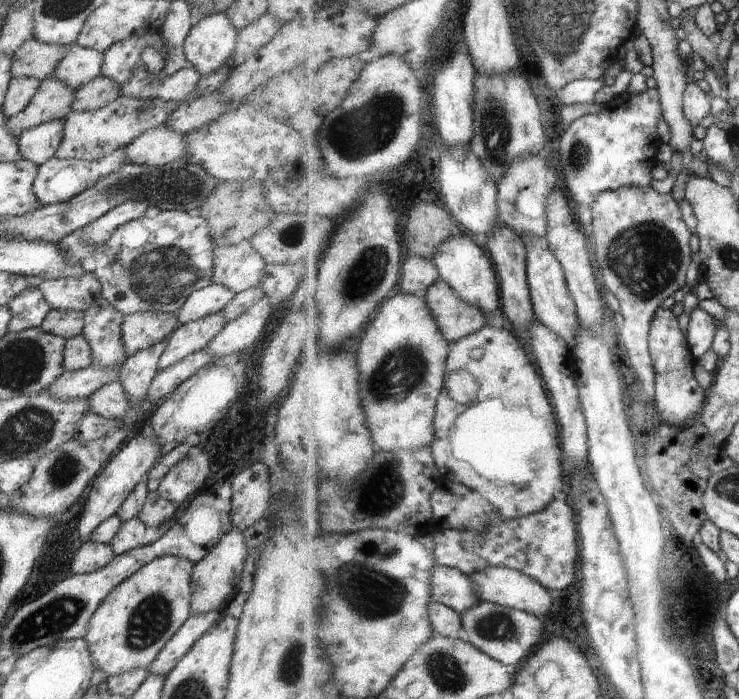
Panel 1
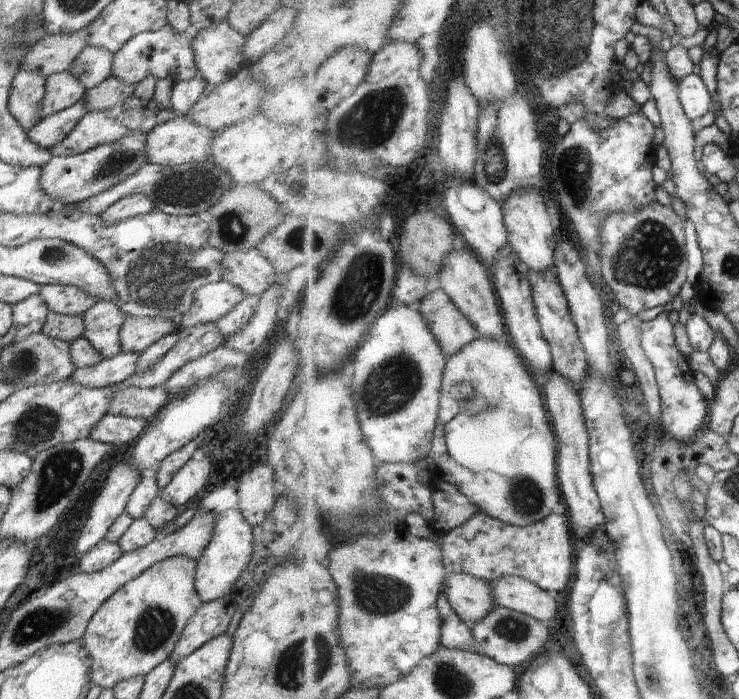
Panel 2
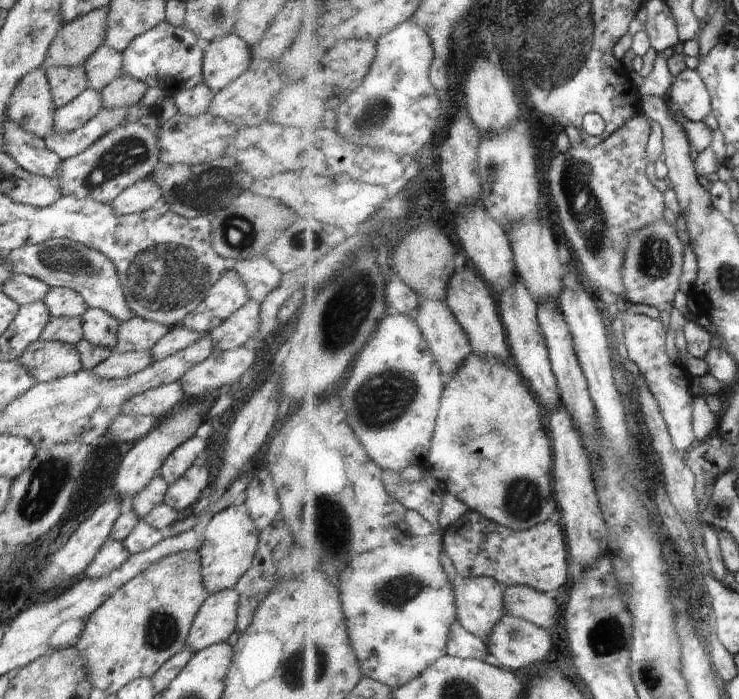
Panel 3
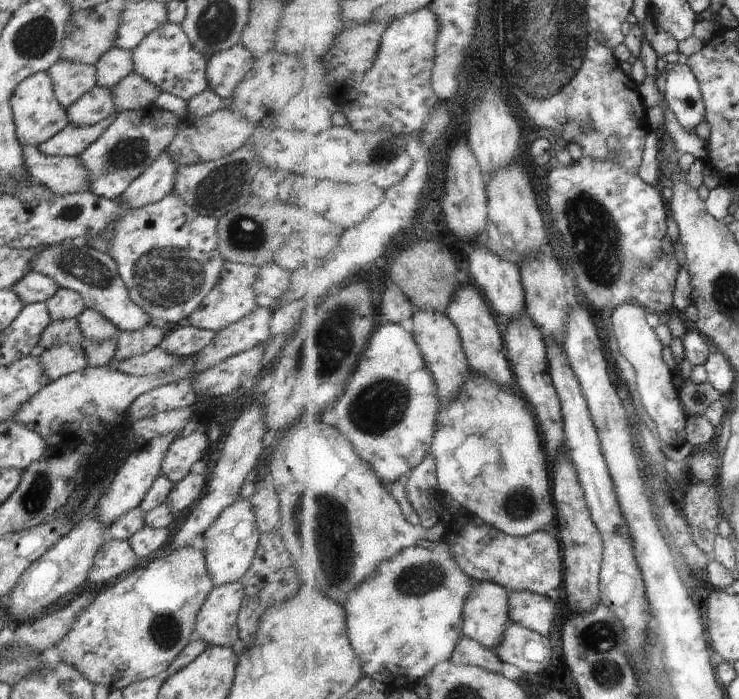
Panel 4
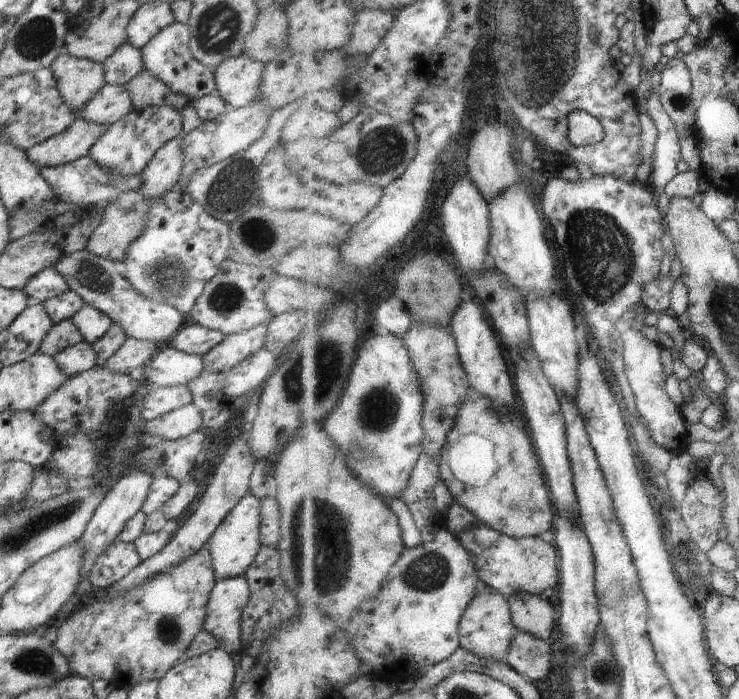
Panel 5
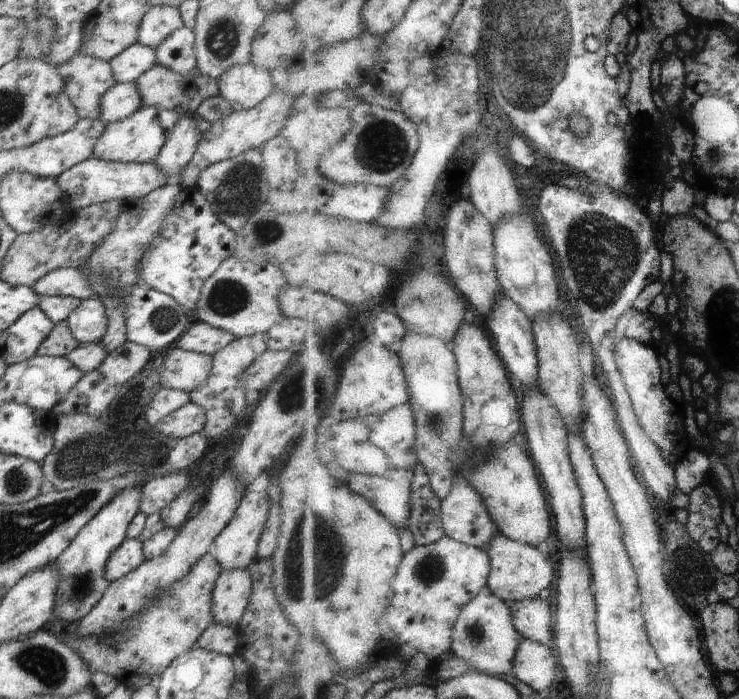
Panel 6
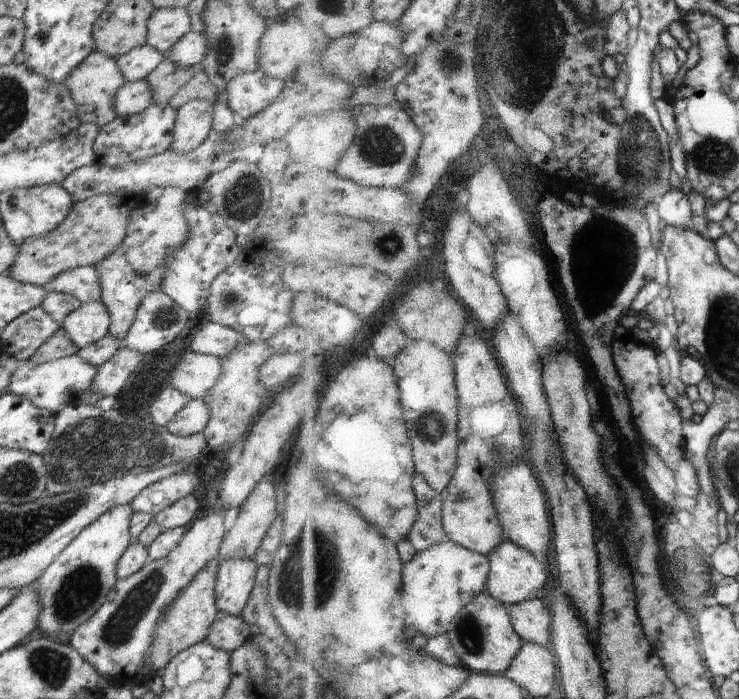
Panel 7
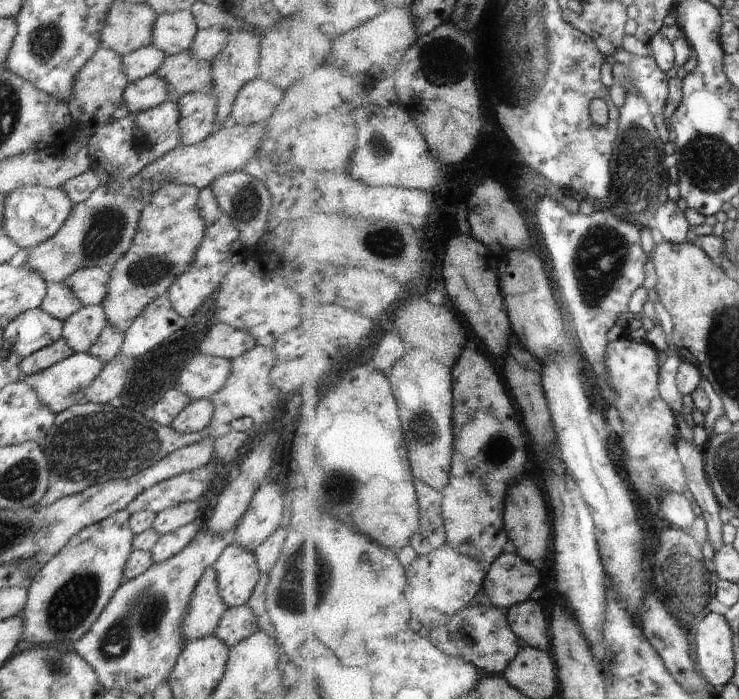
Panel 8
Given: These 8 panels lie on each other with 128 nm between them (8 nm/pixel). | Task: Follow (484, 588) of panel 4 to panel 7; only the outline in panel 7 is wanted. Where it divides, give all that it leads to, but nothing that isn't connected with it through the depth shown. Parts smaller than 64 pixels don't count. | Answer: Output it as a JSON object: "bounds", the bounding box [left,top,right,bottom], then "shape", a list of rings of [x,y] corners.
{"bounds":[448,594,526,675],"shape":[[[482,594],[474,604],[465,606],[449,624],[448,633],[463,660],[463,664],[473,673],[504,675],[521,654],[526,641],[514,628],[509,606],[492,594]]]}

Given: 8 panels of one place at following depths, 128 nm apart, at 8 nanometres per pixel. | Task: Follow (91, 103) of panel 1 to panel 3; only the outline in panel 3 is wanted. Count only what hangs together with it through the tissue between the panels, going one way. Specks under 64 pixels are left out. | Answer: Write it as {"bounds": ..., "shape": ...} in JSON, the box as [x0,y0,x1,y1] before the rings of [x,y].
{"bounds":[100,74,148,109],"shape":[[[126,74],[100,91],[101,100],[106,109],[126,109],[141,104],[148,89],[144,82]]]}

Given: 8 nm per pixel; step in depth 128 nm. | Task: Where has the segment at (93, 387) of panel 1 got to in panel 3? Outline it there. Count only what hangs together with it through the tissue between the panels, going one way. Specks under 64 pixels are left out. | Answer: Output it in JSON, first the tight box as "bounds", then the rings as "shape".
{"bounds":[91,351,154,379],"shape":[[[148,351],[113,353],[91,372],[102,379],[124,379],[144,371],[154,362]]]}

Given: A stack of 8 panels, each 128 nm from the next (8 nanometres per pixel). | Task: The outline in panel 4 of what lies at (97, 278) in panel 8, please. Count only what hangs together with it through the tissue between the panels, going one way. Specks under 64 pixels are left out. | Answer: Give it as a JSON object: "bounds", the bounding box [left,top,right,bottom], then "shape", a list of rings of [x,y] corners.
{"bounds":[11,271,59,305],"shape":[[[31,271],[11,287],[18,294],[23,305],[45,303],[59,290],[58,284],[48,276]]]}

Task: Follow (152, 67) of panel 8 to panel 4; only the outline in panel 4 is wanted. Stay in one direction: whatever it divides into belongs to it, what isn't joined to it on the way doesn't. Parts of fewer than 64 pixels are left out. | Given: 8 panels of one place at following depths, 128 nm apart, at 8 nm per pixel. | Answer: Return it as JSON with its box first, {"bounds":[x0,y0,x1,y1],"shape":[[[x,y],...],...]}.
{"bounds":[94,47,133,89],"shape":[[[113,47],[94,66],[97,71],[97,86],[112,89],[118,82],[133,73],[132,51]]]}

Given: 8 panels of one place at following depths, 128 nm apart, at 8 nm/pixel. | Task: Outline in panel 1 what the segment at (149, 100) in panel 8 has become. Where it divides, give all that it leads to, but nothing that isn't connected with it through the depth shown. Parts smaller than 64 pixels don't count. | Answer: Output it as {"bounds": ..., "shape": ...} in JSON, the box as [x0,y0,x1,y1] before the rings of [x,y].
{"bounds":[17,120,62,166],"shape":[[[53,120],[48,124],[24,130],[20,136],[17,136],[18,152],[22,154],[22,159],[42,166],[55,156],[61,140],[62,121]]]}

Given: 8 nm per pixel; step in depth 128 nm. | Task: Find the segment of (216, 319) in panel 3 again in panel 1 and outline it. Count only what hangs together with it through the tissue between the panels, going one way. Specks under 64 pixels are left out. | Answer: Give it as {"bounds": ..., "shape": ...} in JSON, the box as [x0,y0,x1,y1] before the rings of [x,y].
{"bounds":[176,283,236,324],"shape":[[[212,283],[192,292],[176,315],[181,324],[186,324],[223,311],[234,296],[236,293],[229,288]]]}

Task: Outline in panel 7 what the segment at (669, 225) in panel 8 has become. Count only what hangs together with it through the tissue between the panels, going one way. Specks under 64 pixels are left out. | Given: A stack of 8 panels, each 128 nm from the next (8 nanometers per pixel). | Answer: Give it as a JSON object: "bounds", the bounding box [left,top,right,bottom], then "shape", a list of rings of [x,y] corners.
{"bounds":[658,187,692,226],"shape":[[[672,187],[658,201],[659,216],[667,224],[674,226],[692,226],[692,204],[688,194],[684,194],[682,187]]]}

